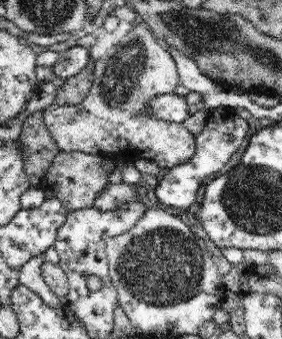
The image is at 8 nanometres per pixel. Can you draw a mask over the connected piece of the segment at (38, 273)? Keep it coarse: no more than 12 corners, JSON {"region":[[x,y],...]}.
{"region":[[45,253],[19,269],[20,284],[37,293],[50,307],[63,299],[44,278]]}

